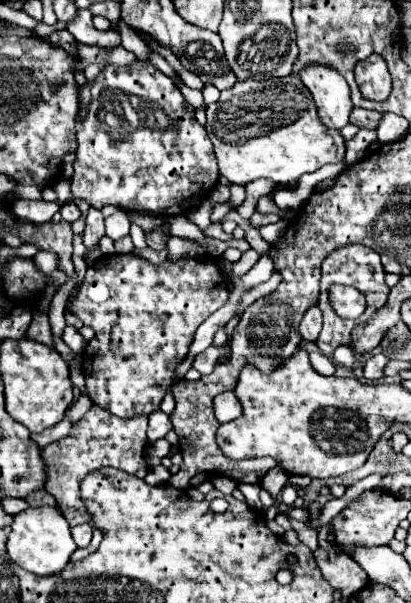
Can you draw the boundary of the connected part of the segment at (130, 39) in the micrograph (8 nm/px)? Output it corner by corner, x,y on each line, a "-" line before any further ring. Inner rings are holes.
119,22
119,24
117,24
117,32
119,32
119,36
121,36
121,46
123,46
125,50
131,50
131,52
137,56
137,60
147,62
147,56
149,56
151,50
143,46
143,42
137,38
137,34
133,32
133,28
131,28
129,24
125,24
125,22

